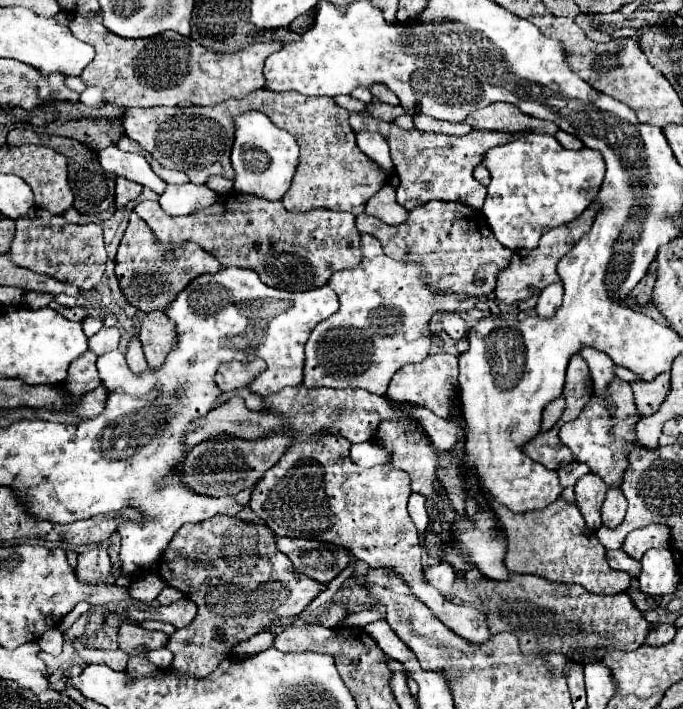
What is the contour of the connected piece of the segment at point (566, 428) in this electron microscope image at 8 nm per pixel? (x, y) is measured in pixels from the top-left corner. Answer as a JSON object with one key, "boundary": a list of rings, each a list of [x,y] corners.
{"boundary":[[[614,378],[614,382],[610,382],[610,396],[614,398],[614,410],[608,410],[602,398],[592,396],[586,408],[580,412],[580,416],[566,422],[560,428],[558,436],[562,444],[574,452],[576,460],[590,468],[590,472],[598,474],[610,486],[620,486],[622,474],[628,466],[626,452],[638,442],[634,432],[634,426],[638,422],[638,412],[634,408],[634,394],[628,382]]]}

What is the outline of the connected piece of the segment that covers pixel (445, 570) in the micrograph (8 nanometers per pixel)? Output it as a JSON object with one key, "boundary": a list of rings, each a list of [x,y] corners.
{"boundary":[[[446,562],[436,564],[436,566],[428,568],[428,570],[424,570],[424,576],[426,576],[426,580],[432,586],[438,588],[438,592],[442,596],[450,596],[452,594],[452,586],[454,586],[454,576],[456,574],[454,574],[454,570],[452,570],[450,564],[446,564]]]}

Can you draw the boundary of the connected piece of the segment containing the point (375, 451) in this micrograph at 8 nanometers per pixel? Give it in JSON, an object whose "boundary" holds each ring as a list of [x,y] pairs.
{"boundary":[[[367,441],[352,444],[350,458],[358,466],[374,466],[374,464],[388,464],[388,454],[384,448],[376,446],[374,442]]]}

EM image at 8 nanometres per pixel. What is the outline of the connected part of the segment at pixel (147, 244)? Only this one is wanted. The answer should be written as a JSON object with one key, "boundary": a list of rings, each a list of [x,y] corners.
{"boundary":[[[132,214],[124,238],[118,246],[116,276],[120,280],[120,288],[126,294],[128,302],[132,302],[136,308],[140,308],[146,314],[152,310],[162,310],[162,306],[166,306],[166,302],[170,302],[170,298],[174,298],[192,278],[206,272],[218,272],[222,268],[220,262],[210,252],[198,248],[196,244],[186,244],[180,254],[176,252],[154,254],[154,244],[156,240],[148,224],[136,214]]]}

